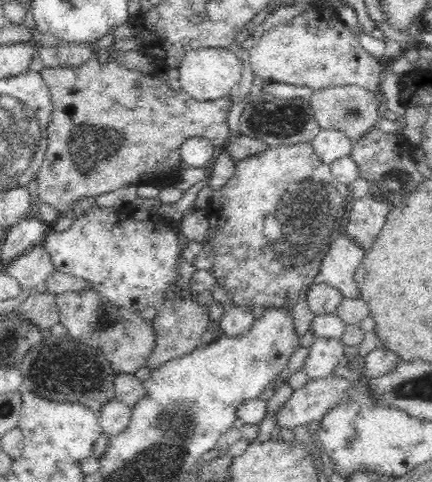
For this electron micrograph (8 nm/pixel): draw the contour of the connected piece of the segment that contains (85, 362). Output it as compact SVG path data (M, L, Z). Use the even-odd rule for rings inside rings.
M63 334L61 337L45 335L42 342L34 346L21 361L20 370L24 389L54 403L68 402L86 406L97 416L100 416L102 406L116 399L114 380L117 374L103 352L76 341L68 334ZM64 384L68 388L64 388Z

